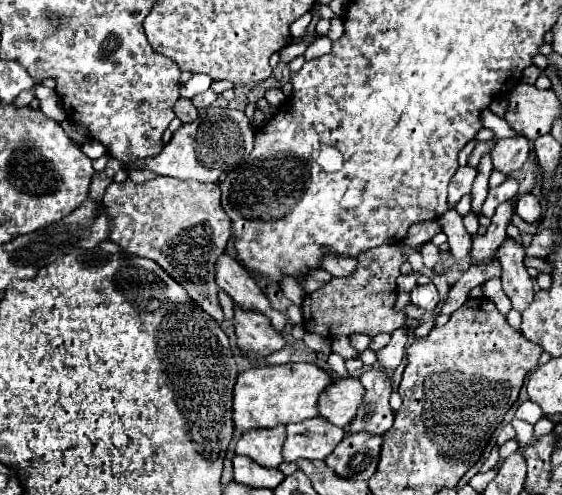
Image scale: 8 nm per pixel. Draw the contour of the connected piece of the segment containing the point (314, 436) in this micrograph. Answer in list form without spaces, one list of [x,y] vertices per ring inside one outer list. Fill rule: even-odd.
[[[323,416],[287,424],[287,440],[283,446],[285,462],[295,462],[297,458],[325,460],[343,436],[345,430],[323,420]]]

